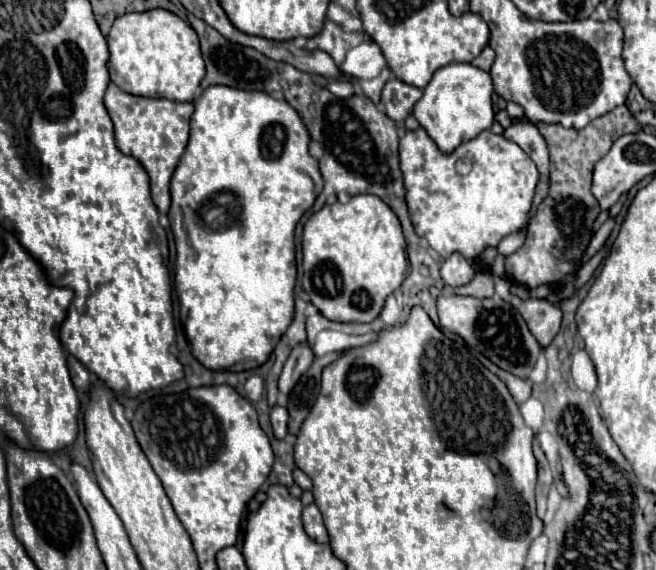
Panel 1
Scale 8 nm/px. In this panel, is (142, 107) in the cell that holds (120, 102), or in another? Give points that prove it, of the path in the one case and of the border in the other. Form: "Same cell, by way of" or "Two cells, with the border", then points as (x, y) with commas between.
Same cell, by way of (133, 100)

